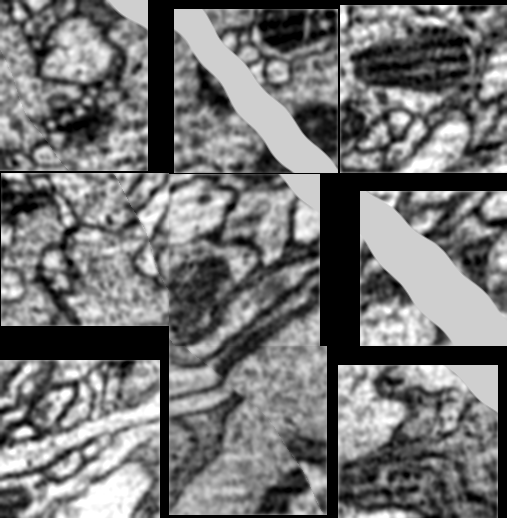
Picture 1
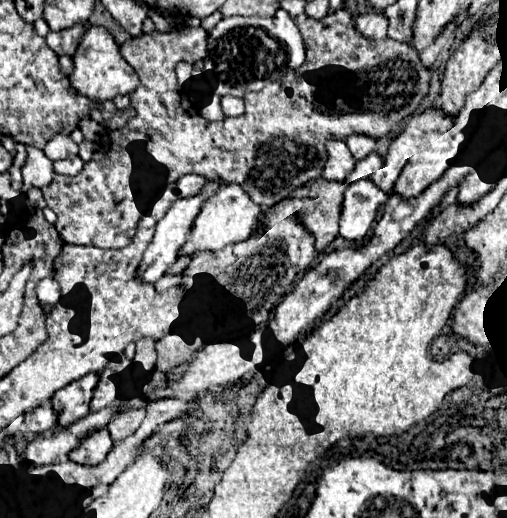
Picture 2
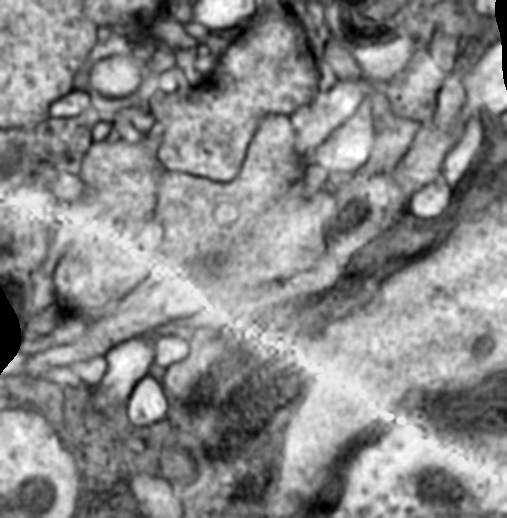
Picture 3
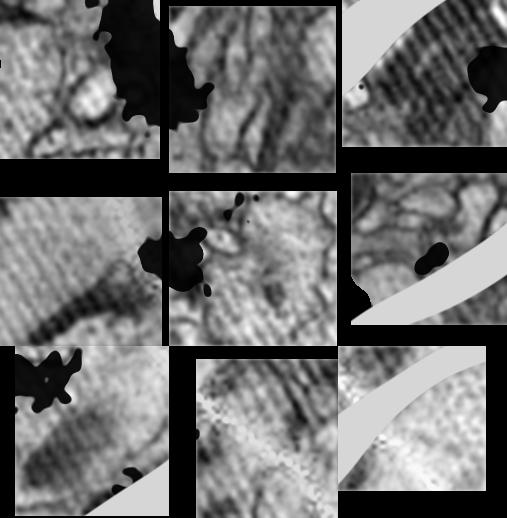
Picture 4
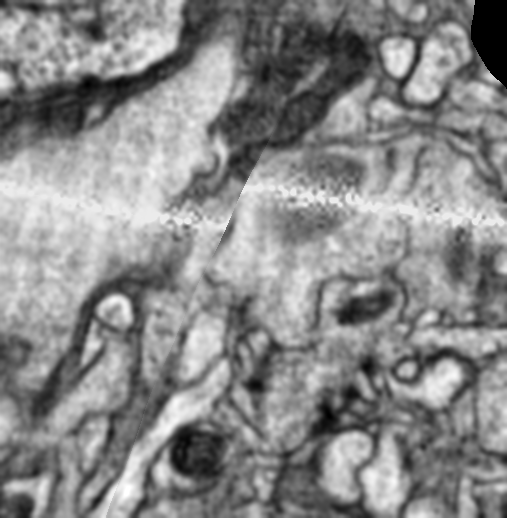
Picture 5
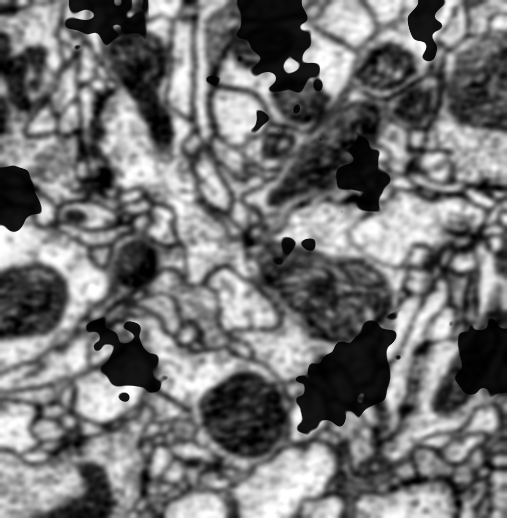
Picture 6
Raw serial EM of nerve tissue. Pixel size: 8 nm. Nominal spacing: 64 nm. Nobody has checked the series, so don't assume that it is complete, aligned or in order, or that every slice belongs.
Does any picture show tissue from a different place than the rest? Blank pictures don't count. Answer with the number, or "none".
6

